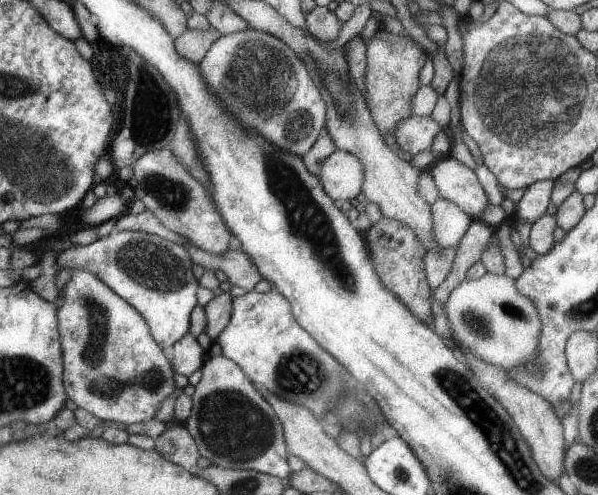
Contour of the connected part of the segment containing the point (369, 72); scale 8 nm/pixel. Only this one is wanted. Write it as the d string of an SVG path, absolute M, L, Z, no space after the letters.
M378 30L369 42L362 47L362 53L366 56L366 77L365 84L367 89L367 96L369 98L370 114L372 119L378 125L381 132L393 133L395 132L398 122L406 119L412 114L410 100L413 95L419 90L419 70L423 68L423 62L428 54L421 50L421 46L417 48L410 37L403 37L399 34L393 34L384 30Z

